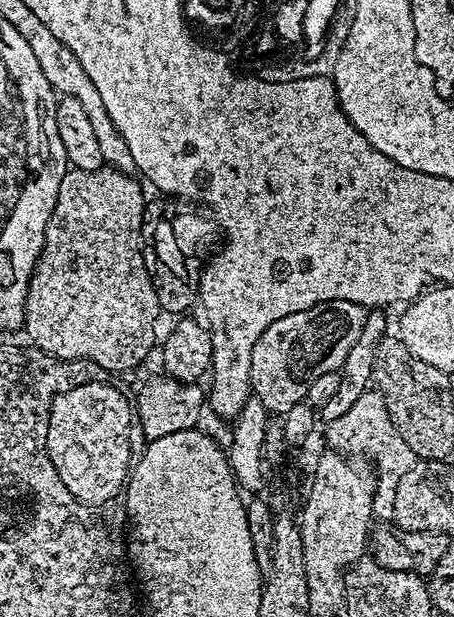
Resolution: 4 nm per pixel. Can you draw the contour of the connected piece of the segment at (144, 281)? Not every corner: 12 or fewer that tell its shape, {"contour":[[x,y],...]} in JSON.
{"contour":[[69,168],[28,284],[35,348],[139,370],[162,317],[133,174]]}

